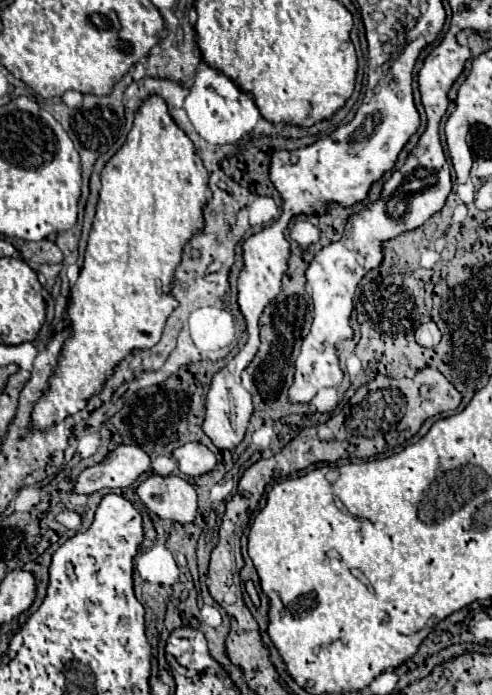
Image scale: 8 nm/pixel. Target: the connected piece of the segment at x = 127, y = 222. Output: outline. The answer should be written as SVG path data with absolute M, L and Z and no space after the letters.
M158 96L146 100L136 112L128 140L102 170L100 202L88 238L84 266L72 288L72 306L68 308L72 336L64 344L48 392L34 406L32 424L36 428L44 430L82 410L86 400L102 390L104 380L112 376L114 366L118 366L124 356L134 348L150 348L160 340L166 318L178 306L170 294L170 282L180 264L182 248L204 226L202 206L210 198L206 180L208 174L192 140L170 118L166 102Z

